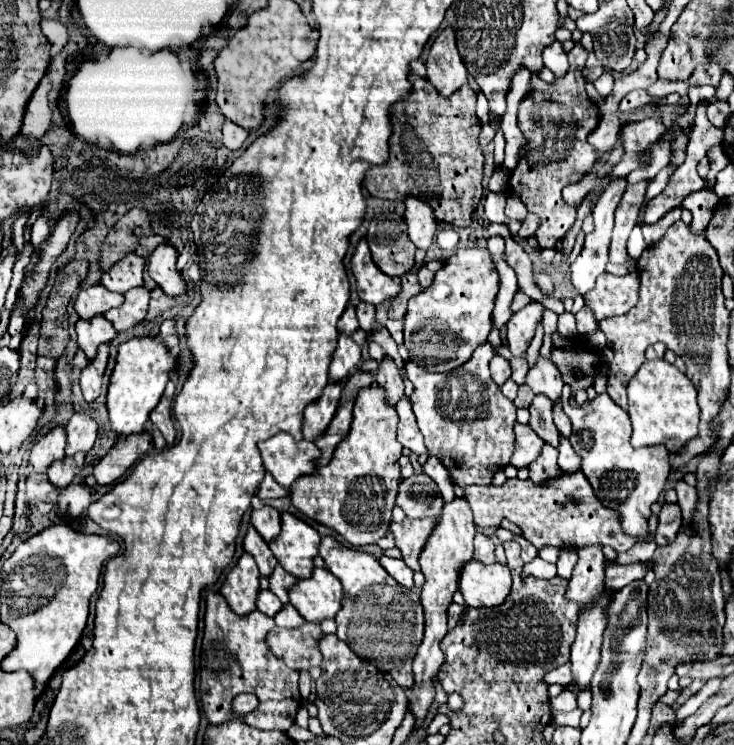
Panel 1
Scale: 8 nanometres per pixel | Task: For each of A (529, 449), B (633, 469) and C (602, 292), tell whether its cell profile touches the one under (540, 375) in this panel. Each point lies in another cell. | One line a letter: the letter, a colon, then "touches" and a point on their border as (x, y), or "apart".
A: apart
B: touches (561, 393)
C: apart

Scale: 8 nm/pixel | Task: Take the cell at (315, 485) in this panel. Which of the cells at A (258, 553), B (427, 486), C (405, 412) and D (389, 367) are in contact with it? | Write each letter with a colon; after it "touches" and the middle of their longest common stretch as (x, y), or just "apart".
A: apart
B: touches (398, 491)
C: touches (397, 427)
D: touches (384, 395)

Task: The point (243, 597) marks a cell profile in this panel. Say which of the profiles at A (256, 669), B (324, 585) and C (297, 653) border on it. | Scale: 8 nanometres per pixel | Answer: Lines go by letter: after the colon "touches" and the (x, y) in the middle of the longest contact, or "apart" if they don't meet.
A: touches (232, 609)
B: apart
C: apart

